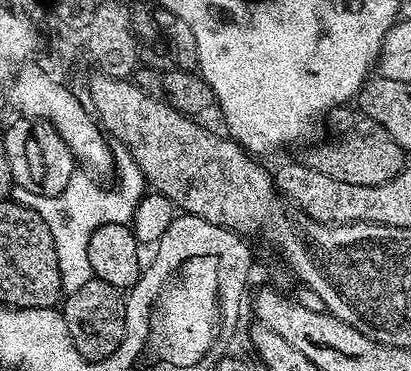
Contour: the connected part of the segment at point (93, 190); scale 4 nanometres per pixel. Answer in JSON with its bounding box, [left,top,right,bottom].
[44,151,147,293]

